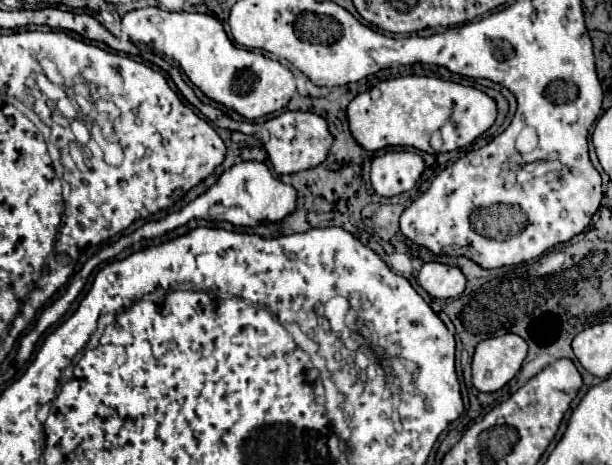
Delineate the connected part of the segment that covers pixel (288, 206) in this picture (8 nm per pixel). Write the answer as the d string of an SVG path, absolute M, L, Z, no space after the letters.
M256 160L240 162L240 164L234 164L230 170L224 170L224 172L220 174L220 178L216 180L216 184L214 184L210 190L206 190L202 196L198 196L196 200L192 200L192 202L190 202L188 206L184 206L182 210L172 212L172 214L168 214L168 216L164 216L164 218L158 218L158 220L148 220L144 226L140 226L138 230L134 230L130 236L122 236L122 238L116 240L116 244L108 244L108 246L102 248L98 254L94 254L94 256L82 266L82 270L74 274L74 278L72 278L72 282L68 284L66 292L64 292L56 302L52 302L50 306L46 306L46 308L42 310L40 318L38 318L36 324L34 324L34 330L30 330L26 336L22 336L22 340L20 340L20 344L18 344L18 350L16 350L16 364L22 368L22 366L30 360L30 354L32 354L34 344L38 342L38 338L40 338L52 324L56 324L56 322L66 314L66 310L70 308L70 304L76 300L76 296L78 296L80 290L84 288L86 278L90 276L90 272L92 272L100 262L110 260L114 252L120 254L126 246L142 240L142 238L162 236L162 234L166 234L166 232L170 232L170 230L186 224L186 222L192 220L192 218L208 218L208 208L210 208L212 204L216 204L216 202L224 202L224 208L226 208L226 212L218 216L220 220L226 220L226 222L230 222L230 224L234 224L234 226L256 226L256 224L260 224L260 222L278 222L278 220L282 220L286 214L290 214L290 212L296 208L296 190L294 190L292 186L284 184L282 180L274 178L272 172L268 170L268 166L262 164L262 162L256 162Z

